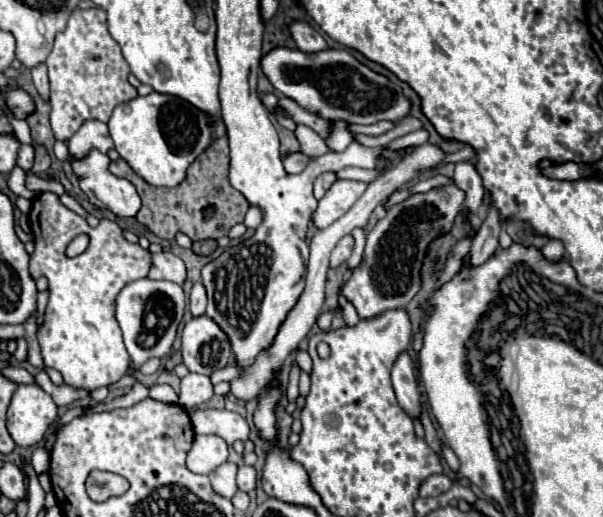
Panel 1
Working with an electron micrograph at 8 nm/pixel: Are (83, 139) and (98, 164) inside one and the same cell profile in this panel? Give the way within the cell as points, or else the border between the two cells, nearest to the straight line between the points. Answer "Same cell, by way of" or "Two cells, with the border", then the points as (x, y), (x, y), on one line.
Two cells, with the border (71, 155), (75, 159), (80, 159), (93, 149), (107, 154)

